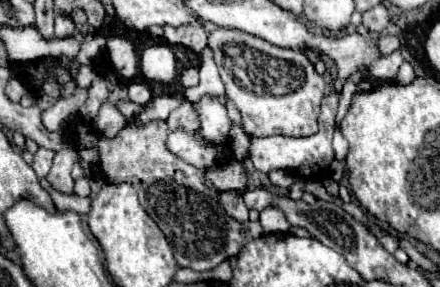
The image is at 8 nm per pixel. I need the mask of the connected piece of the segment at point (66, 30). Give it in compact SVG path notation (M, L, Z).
M57 18L55 20L55 36L57 38L69 38L69 36L73 36L73 30L75 30L75 24L71 18Z

